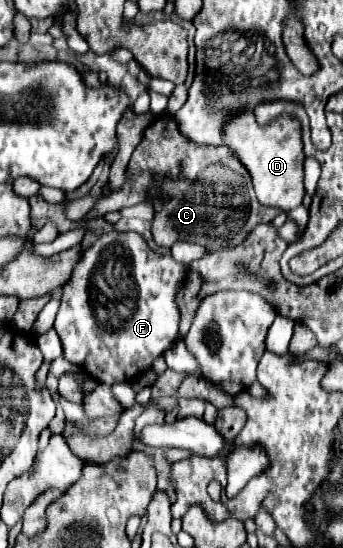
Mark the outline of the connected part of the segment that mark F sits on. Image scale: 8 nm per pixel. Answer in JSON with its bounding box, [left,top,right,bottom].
[54,232,186,384]

